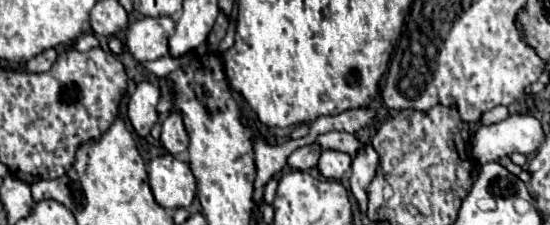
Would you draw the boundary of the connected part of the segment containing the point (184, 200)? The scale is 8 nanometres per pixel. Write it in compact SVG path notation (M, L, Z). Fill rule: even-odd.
M168 153L156 157L150 163L148 177L150 177L154 199L164 209L188 207L196 197L198 183L194 179L190 165L178 161Z

